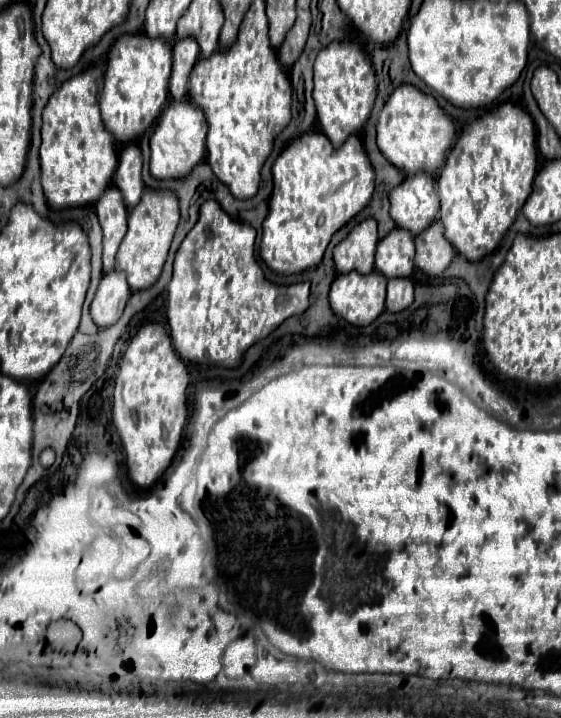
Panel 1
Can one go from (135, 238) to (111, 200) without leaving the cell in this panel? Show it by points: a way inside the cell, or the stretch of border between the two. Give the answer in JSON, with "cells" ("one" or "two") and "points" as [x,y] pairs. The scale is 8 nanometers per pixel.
{"cells":"two","points":[[115,269],[116,255],[119,251],[119,248],[121,247],[121,242],[123,241],[123,238],[125,237],[125,234],[128,230],[128,209]]}

